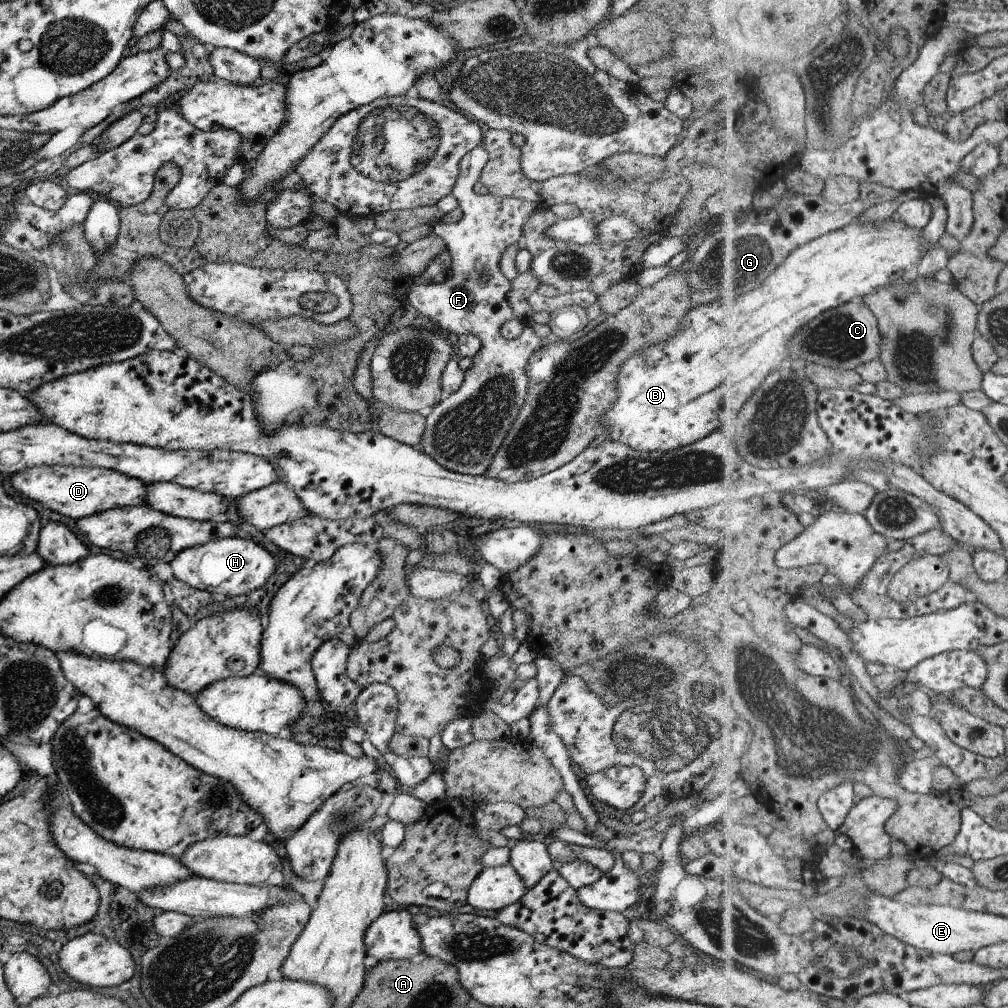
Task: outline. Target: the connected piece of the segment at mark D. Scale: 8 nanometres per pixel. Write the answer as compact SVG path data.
M51 465L21 469L9 476L12 488L21 496L41 502L51 512L67 518L83 518L113 507L123 508L144 502L145 485L133 477L99 467Z

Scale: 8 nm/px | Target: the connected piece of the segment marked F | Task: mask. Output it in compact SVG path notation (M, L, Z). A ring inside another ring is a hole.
M474 146L458 162L458 175L451 189L451 196L458 202L461 216L457 222L437 222L432 227L432 233L444 242L451 261L451 278L439 285L428 288L413 283L407 293L407 302L418 312L421 321L445 329L452 336L473 335L480 342L479 350L471 357L471 364L463 371L463 380L455 393L441 399L424 418L424 431L418 442L418 449L430 456L443 469L461 473L462 475L483 475L487 470L493 455L497 452L503 438L518 415L523 404L527 388L527 375L524 368L527 359L541 345L539 338L532 332L529 323L519 321L523 325L521 334L516 338L506 340L499 335L503 322L514 318L512 308L508 305L506 294L510 289L508 281L499 270L498 260L501 252L509 245L515 245L521 236L524 220L538 207L537 204L500 197L492 193L475 194L473 184L478 180L487 162L487 153L481 146Z

